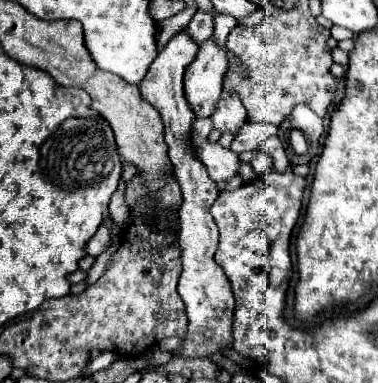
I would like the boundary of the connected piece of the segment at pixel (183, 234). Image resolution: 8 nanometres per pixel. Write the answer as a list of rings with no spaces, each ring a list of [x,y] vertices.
[[[178,32],[164,50],[158,52],[156,60],[150,64],[148,74],[138,84],[140,94],[146,102],[150,102],[160,114],[166,128],[166,144],[168,156],[174,164],[174,176],[182,188],[182,206],[178,210],[180,216],[180,232],[178,244],[182,248],[182,274],[178,282],[178,294],[186,306],[188,316],[188,332],[182,338],[178,356],[186,358],[208,358],[212,354],[222,354],[232,348],[232,312],[234,312],[234,296],[230,290],[230,282],[224,276],[222,268],[214,264],[214,252],[218,248],[218,228],[210,216],[210,206],[218,196],[218,186],[208,178],[206,168],[192,156],[190,146],[190,124],[194,122],[194,114],[184,98],[182,76],[192,58],[200,48],[190,40],[188,32]]]

